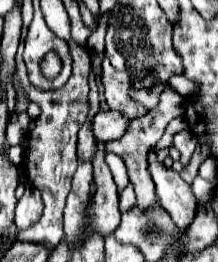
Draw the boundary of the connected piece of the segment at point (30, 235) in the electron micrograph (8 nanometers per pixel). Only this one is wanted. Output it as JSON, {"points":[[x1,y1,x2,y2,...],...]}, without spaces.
{"points":[[21,38,19,54,17,54,17,76,23,84,29,100,41,106,41,116,35,122,33,132,27,136,29,150,25,154,25,166,27,166,29,182,33,186,37,186,43,194,45,210,43,210,43,216,37,224,27,228,25,234,17,234,17,240,43,242,47,246,57,246,63,238,63,208,65,208,67,194,71,190,71,176,73,176,75,166,77,166,77,132,79,132,79,128,85,122,87,112,89,112,87,74,89,74,89,66,91,66,91,56,89,56,85,44,69,42,69,52,71,52,71,60,73,60,71,78,59,90,41,90,27,80,27,70,25,70,25,64,21,60,21,52,23,52,23,38]]}

